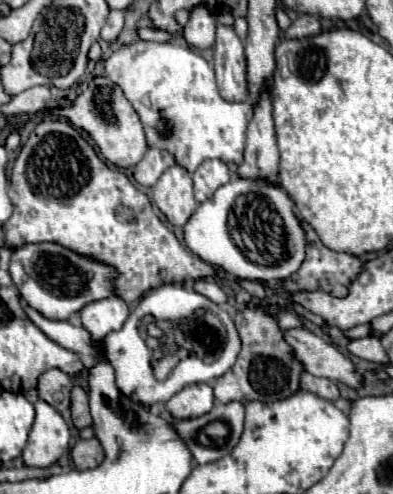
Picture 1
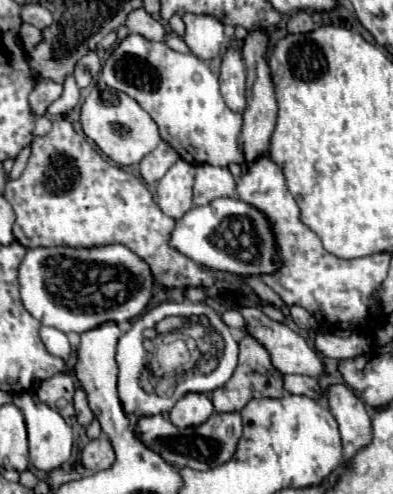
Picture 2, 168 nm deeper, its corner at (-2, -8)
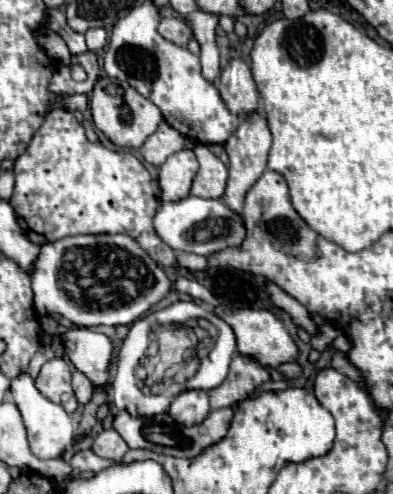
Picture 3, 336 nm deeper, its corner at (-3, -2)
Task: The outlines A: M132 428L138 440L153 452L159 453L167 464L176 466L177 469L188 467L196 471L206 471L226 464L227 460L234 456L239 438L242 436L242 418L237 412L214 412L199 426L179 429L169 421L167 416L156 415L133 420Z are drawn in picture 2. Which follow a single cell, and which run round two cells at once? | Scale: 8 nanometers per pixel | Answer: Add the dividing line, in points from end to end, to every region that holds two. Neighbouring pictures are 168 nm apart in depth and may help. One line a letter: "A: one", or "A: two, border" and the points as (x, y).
A: one

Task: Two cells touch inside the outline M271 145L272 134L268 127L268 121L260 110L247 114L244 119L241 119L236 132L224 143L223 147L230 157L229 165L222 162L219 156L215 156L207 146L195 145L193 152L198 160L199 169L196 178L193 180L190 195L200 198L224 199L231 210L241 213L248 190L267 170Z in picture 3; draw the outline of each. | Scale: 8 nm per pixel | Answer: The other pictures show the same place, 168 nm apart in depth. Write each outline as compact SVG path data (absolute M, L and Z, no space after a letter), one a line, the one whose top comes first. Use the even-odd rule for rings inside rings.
M260 110L247 114L241 119L236 132L228 138L223 147L230 157L229 161L229 178L221 199L227 202L236 213L243 211L244 199L251 186L257 182L260 175L267 170L268 155L272 145L272 134L268 127L268 121Z
M195 145L193 152L198 160L199 169L193 180L190 195L221 199L228 183L229 165L222 162L219 156L215 156L207 146Z

